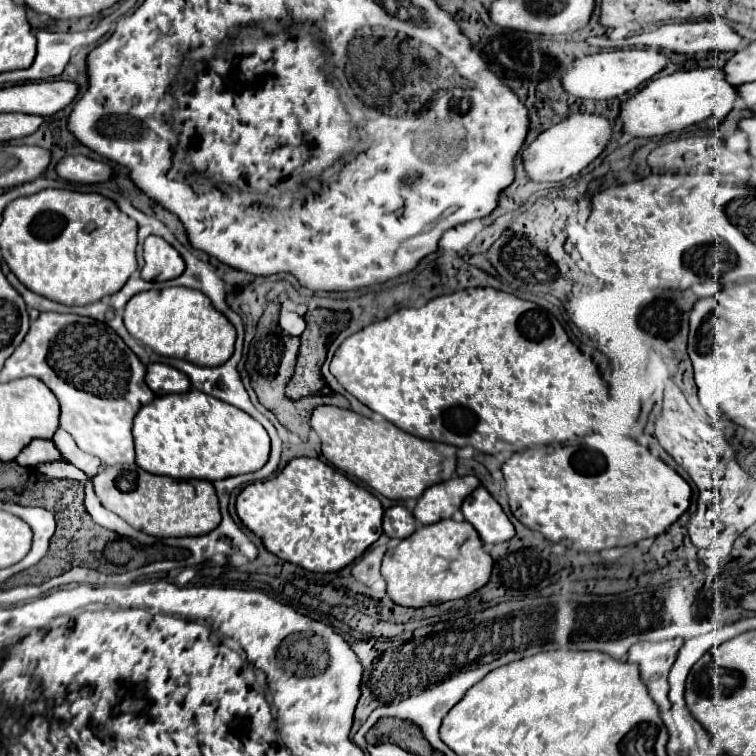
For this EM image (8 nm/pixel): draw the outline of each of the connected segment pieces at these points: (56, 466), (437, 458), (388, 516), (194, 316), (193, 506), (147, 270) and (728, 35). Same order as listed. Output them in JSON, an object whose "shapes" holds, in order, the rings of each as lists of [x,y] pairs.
{"shapes":[[[[57,461],[57,463],[47,463],[47,465],[43,465],[43,467],[39,465],[39,471],[41,471],[41,473],[45,473],[45,475],[49,475],[49,477],[75,479],[75,481],[87,483],[87,475],[85,475],[81,469],[77,469],[77,467],[69,465],[69,463],[63,463],[63,461]]],[[[321,405],[311,415],[311,427],[317,431],[322,455],[330,464],[393,501],[421,497],[433,483],[451,479],[457,467],[457,447],[419,439],[389,421],[375,423],[350,409]]],[[[393,505],[385,511],[383,515],[383,533],[387,537],[397,537],[397,539],[405,539],[409,537],[413,531],[417,529],[417,521],[413,517],[413,513],[403,507],[403,505]]],[[[167,287],[161,291],[143,291],[129,299],[125,307],[127,331],[163,357],[185,359],[201,367],[219,367],[231,353],[235,343],[235,327],[223,317],[205,293],[189,287]]],[[[121,463],[105,467],[91,479],[91,483],[105,509],[125,519],[131,527],[155,537],[205,535],[213,531],[221,521],[217,495],[211,481],[173,479],[173,477],[153,475],[141,469],[137,463],[131,465]]],[[[151,235],[143,245],[143,269],[141,277],[145,281],[169,281],[185,271],[183,257],[161,237]]],[[[721,17],[697,23],[669,23],[651,33],[641,33],[647,45],[665,47],[663,43],[679,43],[679,49],[663,49],[665,53],[707,53],[707,51],[735,51],[741,37]]]]}

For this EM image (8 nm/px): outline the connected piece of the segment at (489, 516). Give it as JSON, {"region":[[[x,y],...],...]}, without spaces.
{"region":[[[477,487],[461,505],[465,519],[477,529],[483,543],[509,541],[515,535],[513,523],[485,487]]]}

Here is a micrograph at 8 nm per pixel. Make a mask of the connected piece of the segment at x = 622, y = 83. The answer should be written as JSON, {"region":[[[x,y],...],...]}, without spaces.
{"region":[[[617,49],[617,51],[601,51],[595,55],[585,55],[575,59],[569,69],[561,77],[563,89],[577,99],[613,99],[621,97],[629,91],[639,89],[645,81],[649,81],[655,73],[659,73],[667,65],[667,59],[661,51],[653,49]]]}

